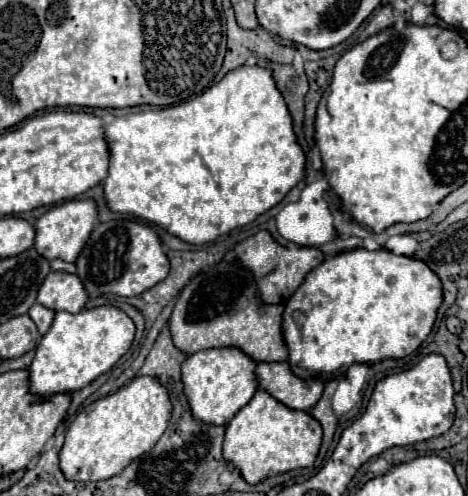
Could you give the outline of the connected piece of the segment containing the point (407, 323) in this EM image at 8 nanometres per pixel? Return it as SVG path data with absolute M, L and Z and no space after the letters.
M355 249L349 253L331 255L307 273L299 289L285 303L281 333L289 353L287 363L291 373L299 379L309 379L309 373L315 377L335 377L355 363L373 365L385 359L403 359L411 355L431 333L441 301L443 291L439 279L431 273L431 269L427 269L427 265L423 265L423 261L401 257L387 249Z

